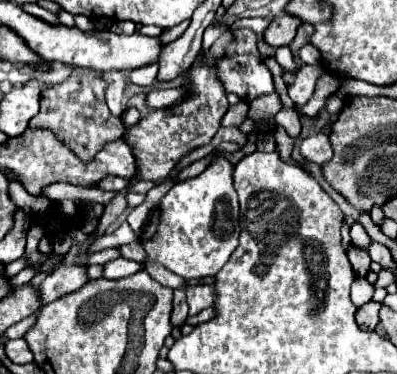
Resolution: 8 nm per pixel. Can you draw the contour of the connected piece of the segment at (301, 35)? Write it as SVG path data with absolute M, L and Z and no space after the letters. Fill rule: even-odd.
M303 23L303 25L299 27L299 31L297 31L297 37L295 37L293 43L289 45L291 51L293 51L293 55L295 55L295 63L297 63L297 67L303 67L303 61L301 61L301 57L299 57L299 49L301 49L303 45L309 43L311 35L313 35L313 25Z

